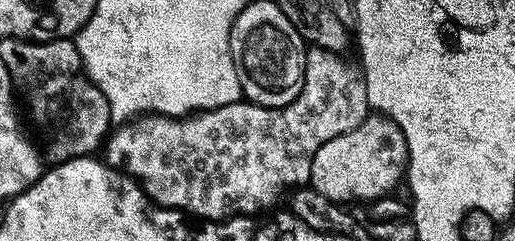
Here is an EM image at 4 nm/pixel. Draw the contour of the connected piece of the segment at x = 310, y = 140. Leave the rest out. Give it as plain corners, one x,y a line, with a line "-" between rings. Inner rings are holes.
309,48
308,58
304,64
304,82
300,88
300,94
290,104
281,109
267,109
261,105
254,105
247,99
241,99
230,103
226,107
206,109
195,115
186,117
176,118
162,117
159,115
141,115
111,130
110,136
107,138
106,144
102,149
103,160
111,165
113,169
119,169
121,171
127,170
131,176
135,177
143,185
145,193
157,205
162,205
166,209
178,209
185,215
191,215
193,218
206,221
222,221
237,215
259,214
259,209
263,205
270,204
280,189
284,187
286,187
285,189
304,187
309,184
310,163
314,163
314,151
318,151
318,147
322,147
322,143
330,143
330,139
338,139
338,135
346,135
346,131
354,131
354,127
358,127
370,116
368,96
366,95
366,87
364,86
361,74
355,68
353,68
354,70
350,69
342,60
344,59
341,56
328,53
324,49

